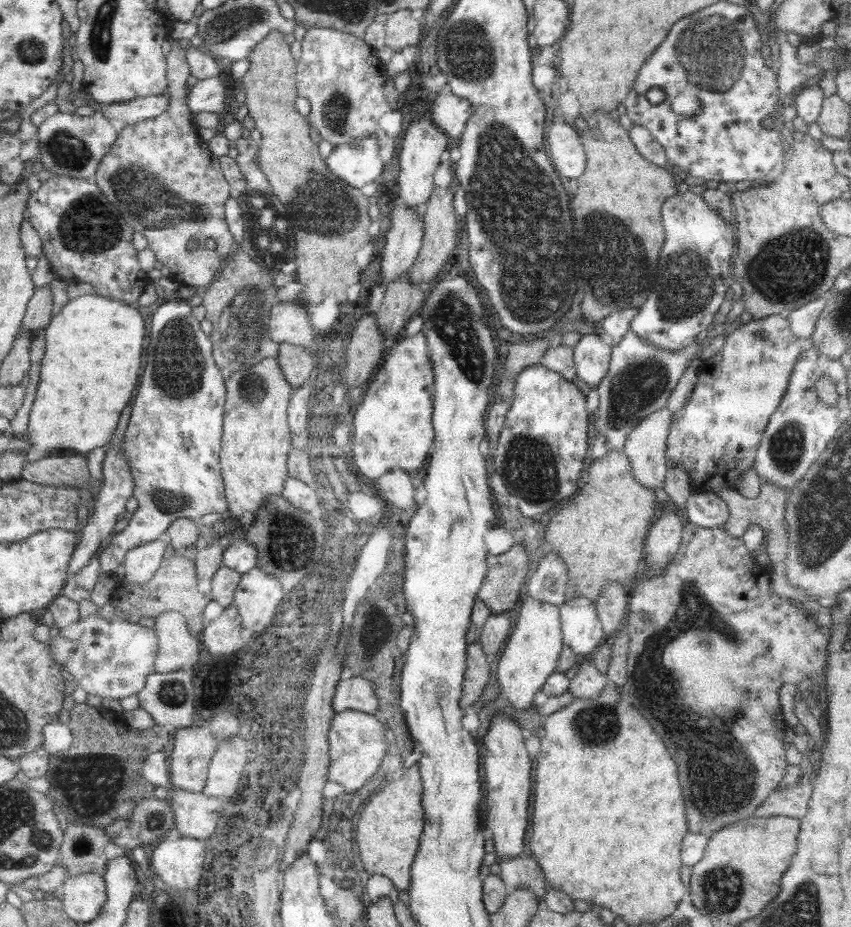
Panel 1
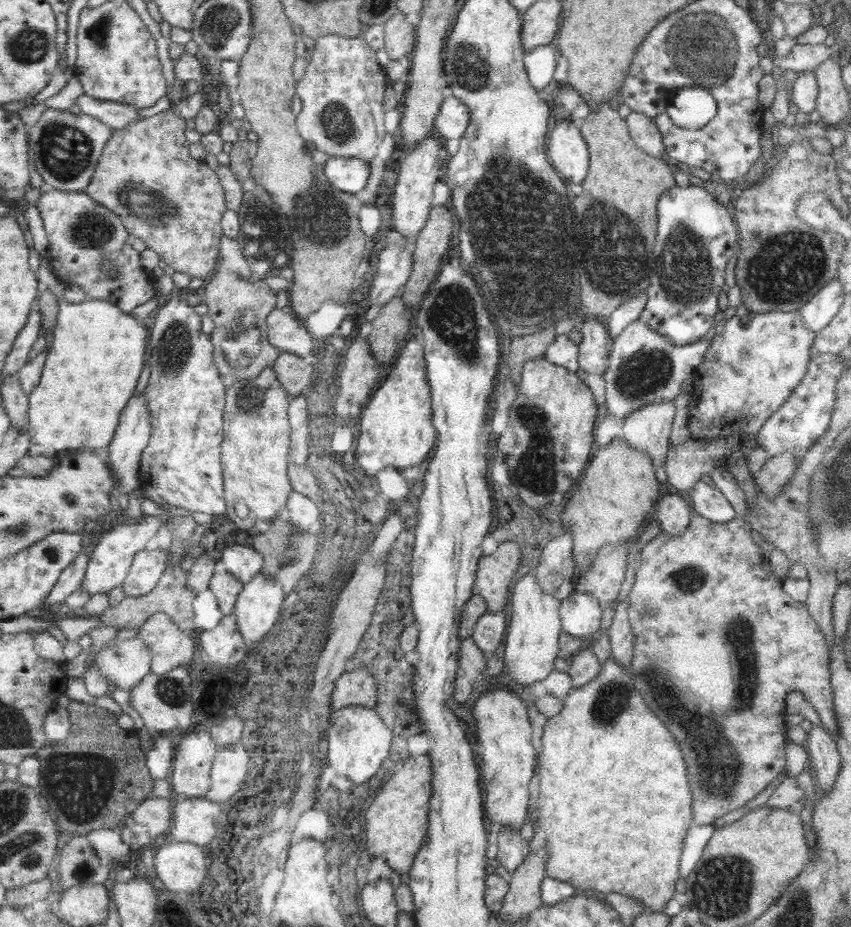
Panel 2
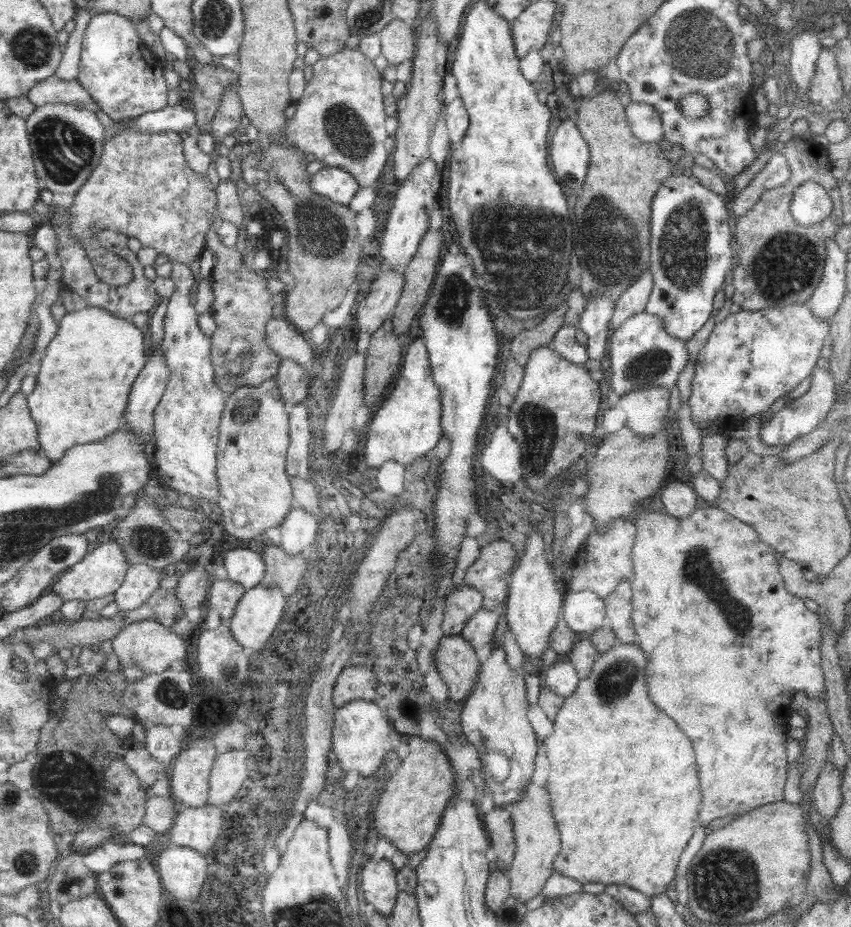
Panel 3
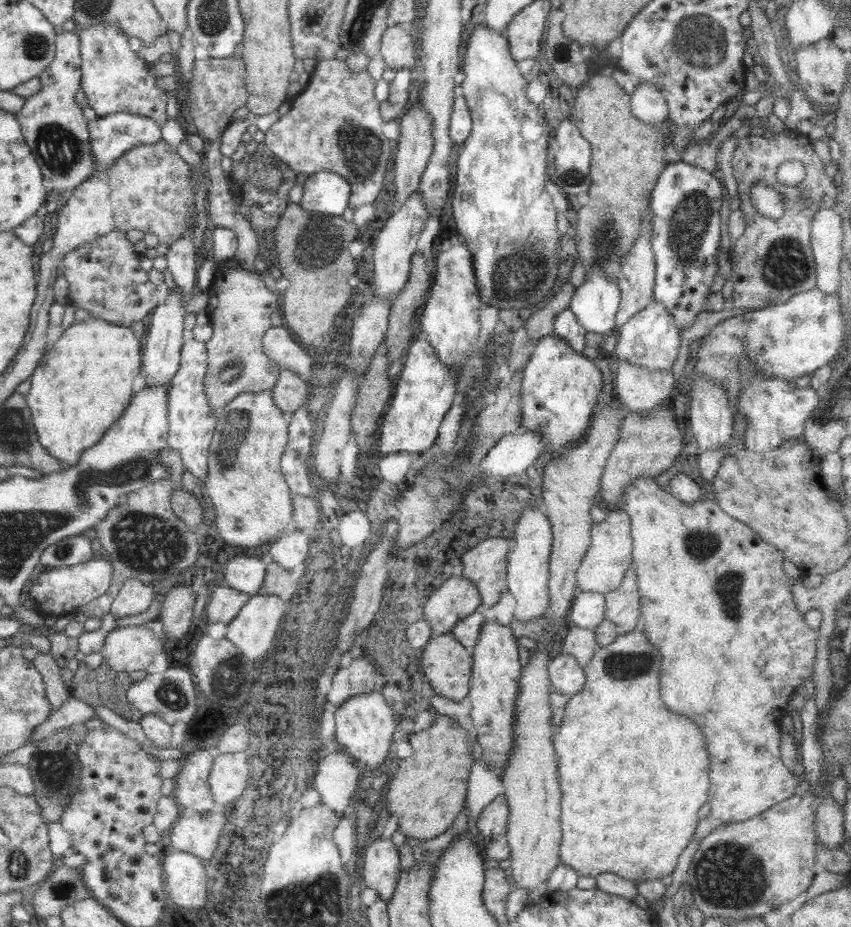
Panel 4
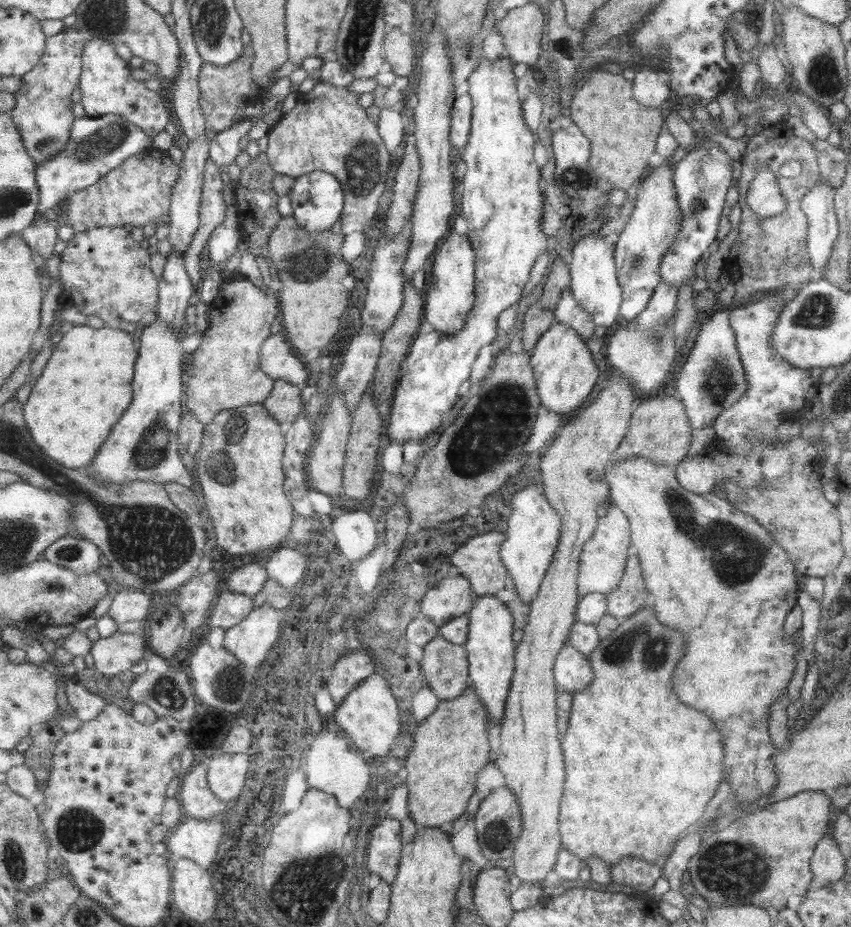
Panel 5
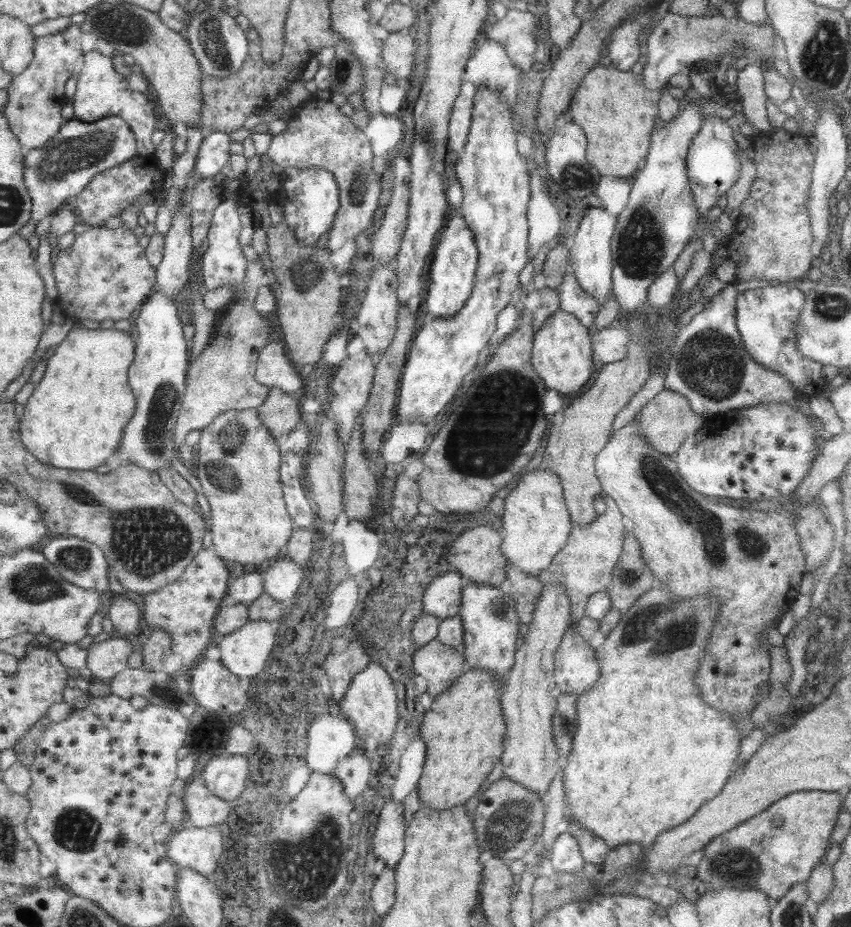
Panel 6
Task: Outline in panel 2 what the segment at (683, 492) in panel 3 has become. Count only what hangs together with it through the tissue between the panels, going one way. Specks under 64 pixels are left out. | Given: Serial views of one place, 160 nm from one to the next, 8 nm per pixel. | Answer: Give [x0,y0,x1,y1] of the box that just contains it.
[656,493,692,536]

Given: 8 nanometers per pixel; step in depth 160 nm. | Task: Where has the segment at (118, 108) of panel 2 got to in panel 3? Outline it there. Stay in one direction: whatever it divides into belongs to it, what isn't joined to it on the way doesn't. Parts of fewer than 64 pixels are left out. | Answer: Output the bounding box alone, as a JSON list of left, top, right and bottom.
[26,75,102,113]

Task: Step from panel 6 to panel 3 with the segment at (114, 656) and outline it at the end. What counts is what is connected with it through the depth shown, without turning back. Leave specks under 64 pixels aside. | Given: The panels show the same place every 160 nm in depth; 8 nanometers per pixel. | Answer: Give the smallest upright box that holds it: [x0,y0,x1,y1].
[112,620,187,674]

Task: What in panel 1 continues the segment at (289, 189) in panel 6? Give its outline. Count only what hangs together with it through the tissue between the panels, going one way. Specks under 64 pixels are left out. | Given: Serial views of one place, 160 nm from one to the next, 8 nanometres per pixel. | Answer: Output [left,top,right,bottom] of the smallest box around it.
[325,134,384,188]

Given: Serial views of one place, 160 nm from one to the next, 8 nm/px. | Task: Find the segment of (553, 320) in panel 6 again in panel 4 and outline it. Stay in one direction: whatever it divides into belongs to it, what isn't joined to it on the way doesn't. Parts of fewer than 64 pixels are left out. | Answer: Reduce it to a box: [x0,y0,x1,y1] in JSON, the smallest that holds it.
[520,333,602,453]

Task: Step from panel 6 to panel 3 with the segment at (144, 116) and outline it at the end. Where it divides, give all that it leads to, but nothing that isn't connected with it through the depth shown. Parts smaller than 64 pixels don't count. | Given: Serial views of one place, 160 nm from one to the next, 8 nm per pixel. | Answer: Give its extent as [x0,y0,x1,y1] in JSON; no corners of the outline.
[77,12,169,121]

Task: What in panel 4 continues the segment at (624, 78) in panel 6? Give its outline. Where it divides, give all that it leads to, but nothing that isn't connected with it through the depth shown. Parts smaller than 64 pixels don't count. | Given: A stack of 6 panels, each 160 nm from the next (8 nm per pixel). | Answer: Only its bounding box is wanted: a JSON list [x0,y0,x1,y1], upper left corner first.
[569,72,668,337]

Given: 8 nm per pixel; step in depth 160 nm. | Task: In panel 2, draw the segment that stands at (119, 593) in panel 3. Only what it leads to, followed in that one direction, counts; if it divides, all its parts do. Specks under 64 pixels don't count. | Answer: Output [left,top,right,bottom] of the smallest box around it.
[121,549,173,597]

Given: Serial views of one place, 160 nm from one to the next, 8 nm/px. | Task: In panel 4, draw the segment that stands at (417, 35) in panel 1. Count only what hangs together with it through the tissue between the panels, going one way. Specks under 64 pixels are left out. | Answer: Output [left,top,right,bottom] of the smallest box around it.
[380,24,419,72]

